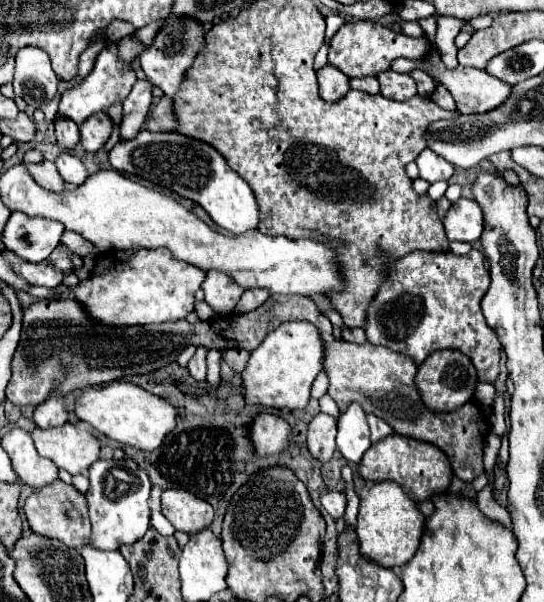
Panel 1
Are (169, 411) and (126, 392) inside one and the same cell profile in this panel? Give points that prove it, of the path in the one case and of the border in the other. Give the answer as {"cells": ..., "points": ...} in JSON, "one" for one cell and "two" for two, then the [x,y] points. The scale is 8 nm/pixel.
{"cells":"one","points":[[147,403]]}

